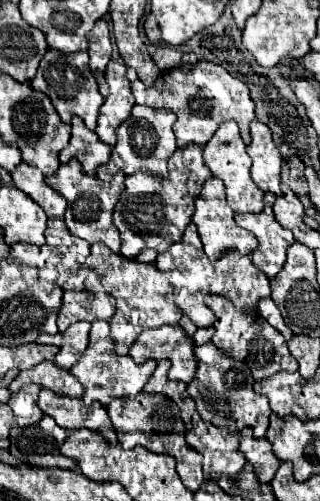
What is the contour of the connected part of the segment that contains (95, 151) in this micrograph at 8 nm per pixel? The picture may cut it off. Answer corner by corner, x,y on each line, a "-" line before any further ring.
81,118
71,120
71,140
69,146
59,152
59,162
65,164
71,158
81,162
81,170
85,174
95,174
95,168
109,160
111,148
103,144
95,132
91,132

